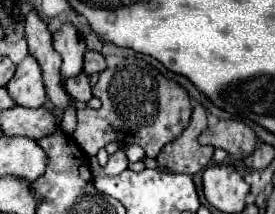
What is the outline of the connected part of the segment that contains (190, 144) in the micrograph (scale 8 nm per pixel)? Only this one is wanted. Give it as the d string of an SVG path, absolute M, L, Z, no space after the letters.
M198 104L192 112L192 120L188 128L176 140L172 140L162 148L162 152L156 158L158 164L172 172L190 174L190 176L204 170L214 154L210 146L198 144L198 136L204 130L206 130L206 110Z

